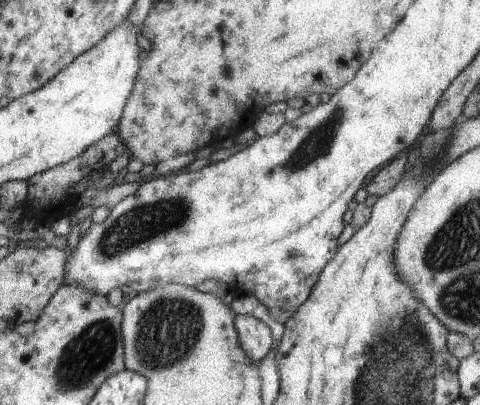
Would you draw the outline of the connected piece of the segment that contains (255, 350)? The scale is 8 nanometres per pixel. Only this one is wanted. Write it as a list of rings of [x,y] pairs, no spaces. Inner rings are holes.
[[[235,315],[234,327],[241,348],[256,362],[263,360],[273,346],[271,329],[253,315]]]

